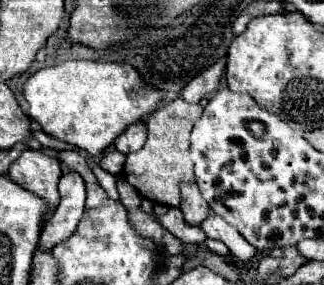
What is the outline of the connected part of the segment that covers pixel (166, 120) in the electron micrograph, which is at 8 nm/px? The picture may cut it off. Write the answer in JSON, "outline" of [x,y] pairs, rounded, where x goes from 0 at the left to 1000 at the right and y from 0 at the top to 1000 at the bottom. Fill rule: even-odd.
{"outline":[[[552,340],[515,361],[509,375],[485,382],[454,418],[460,460],[454,495],[435,530],[392,544],[380,586],[380,621],[435,677],[435,691],[515,726],[552,726],[552,649],[602,635],[596,572],[583,558],[583,474],[620,396],[627,396],[620,368],[577,361]]]}

